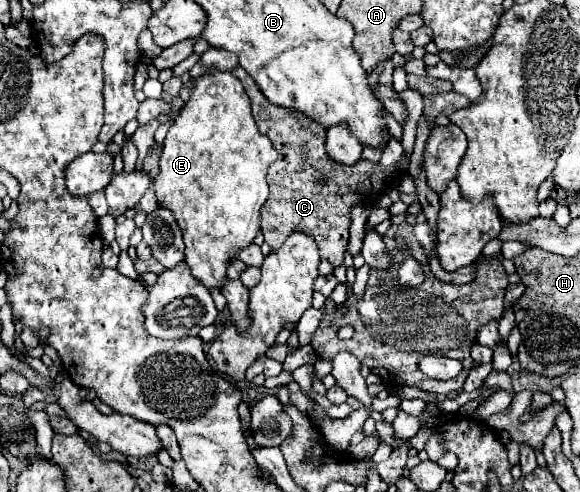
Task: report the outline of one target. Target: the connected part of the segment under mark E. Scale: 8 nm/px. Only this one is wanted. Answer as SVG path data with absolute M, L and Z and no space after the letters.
M207 67L207 71L193 81L191 99L179 111L175 123L171 125L159 159L159 175L153 181L159 205L171 209L183 231L185 241L185 261L191 273L207 287L221 287L225 279L225 267L233 255L247 247L259 231L259 211L269 197L267 169L277 153L271 141L259 133L255 119L251 115L249 97L237 77L229 71L221 73L217 67Z

